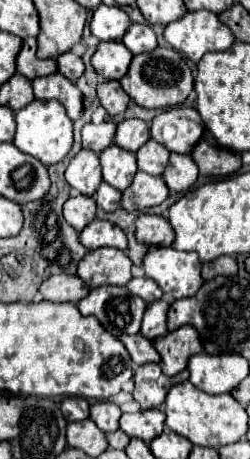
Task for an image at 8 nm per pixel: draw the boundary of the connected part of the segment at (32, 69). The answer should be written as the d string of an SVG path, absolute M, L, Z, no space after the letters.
M28 37L22 43L22 49L16 57L16 73L36 79L42 75L50 75L56 71L56 61L54 59L38 59L36 57L36 39Z

